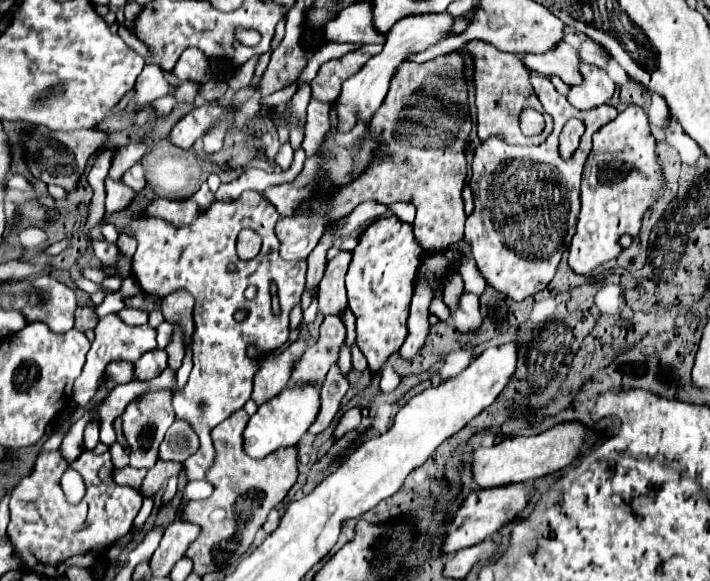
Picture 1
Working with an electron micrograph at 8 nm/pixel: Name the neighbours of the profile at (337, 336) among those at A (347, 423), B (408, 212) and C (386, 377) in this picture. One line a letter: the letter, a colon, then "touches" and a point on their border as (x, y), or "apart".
A: apart
B: apart
C: apart

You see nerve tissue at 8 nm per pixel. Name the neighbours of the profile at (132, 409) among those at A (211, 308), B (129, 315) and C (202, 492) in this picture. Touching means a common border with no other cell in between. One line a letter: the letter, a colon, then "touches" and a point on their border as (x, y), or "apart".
A: touches (171, 406)
B: apart
C: apart

